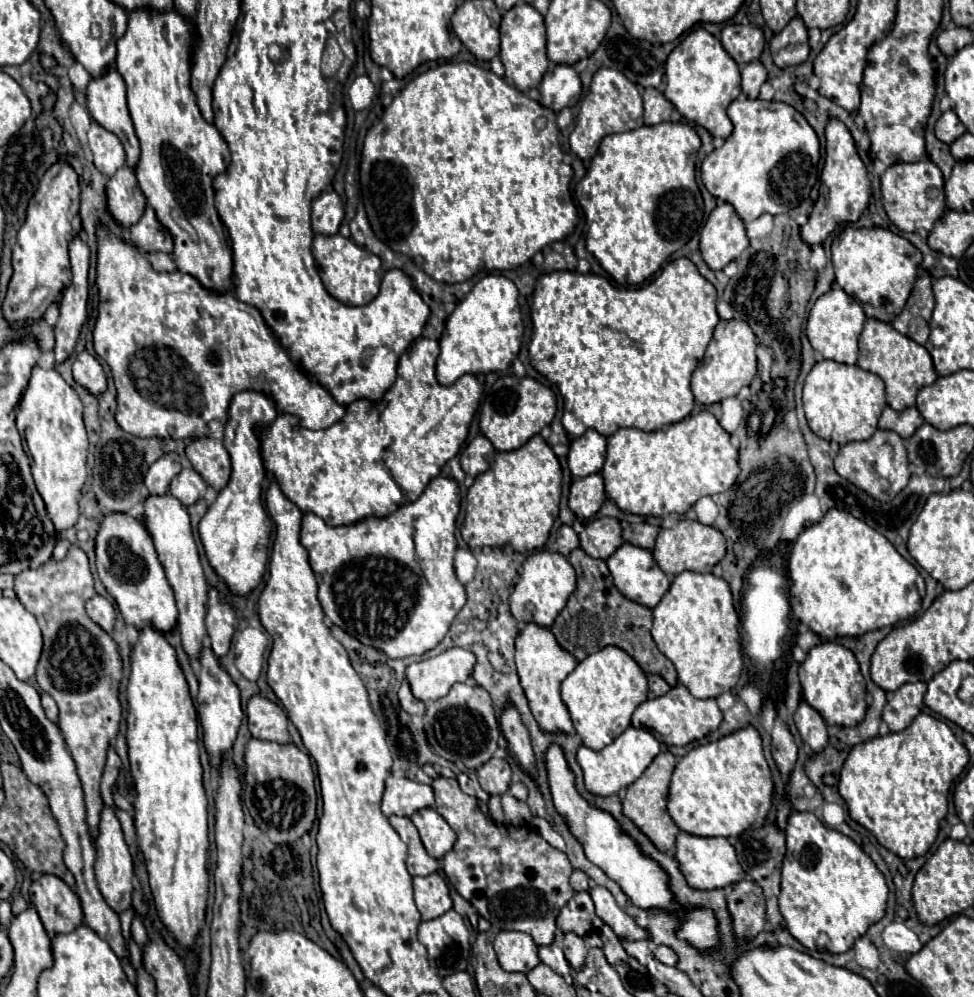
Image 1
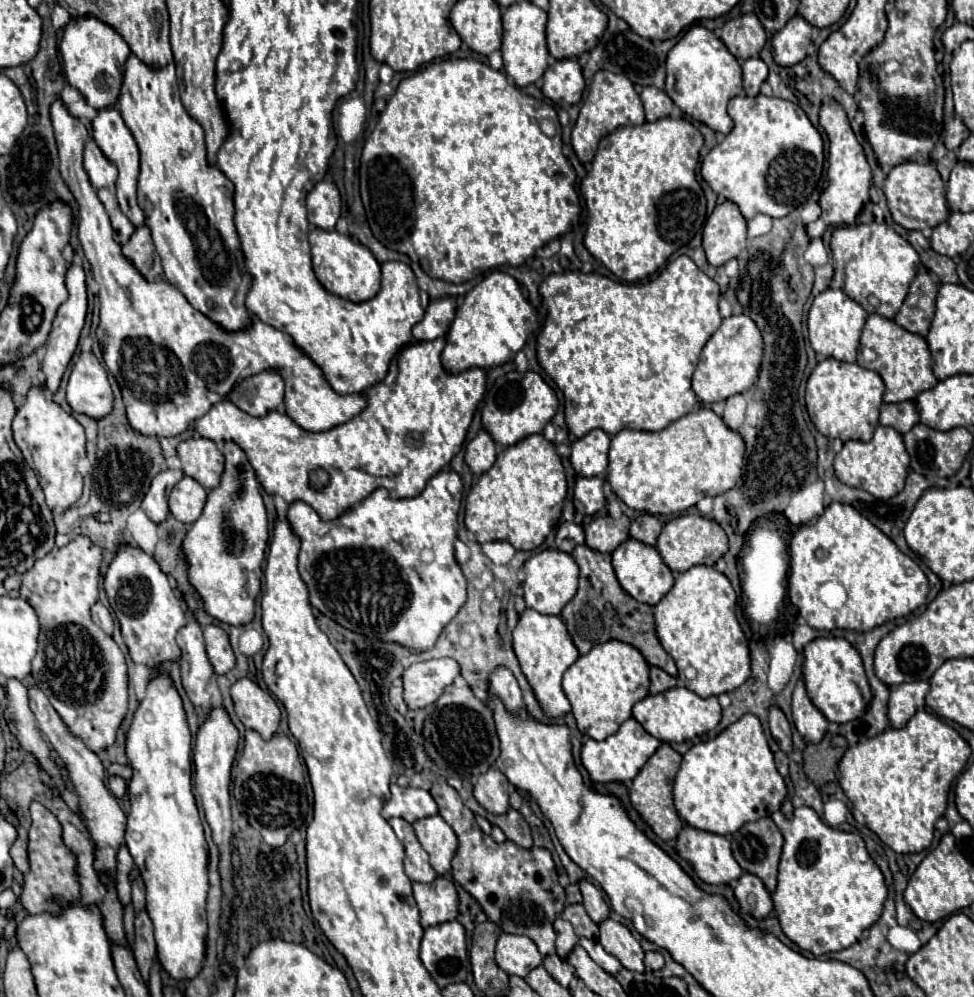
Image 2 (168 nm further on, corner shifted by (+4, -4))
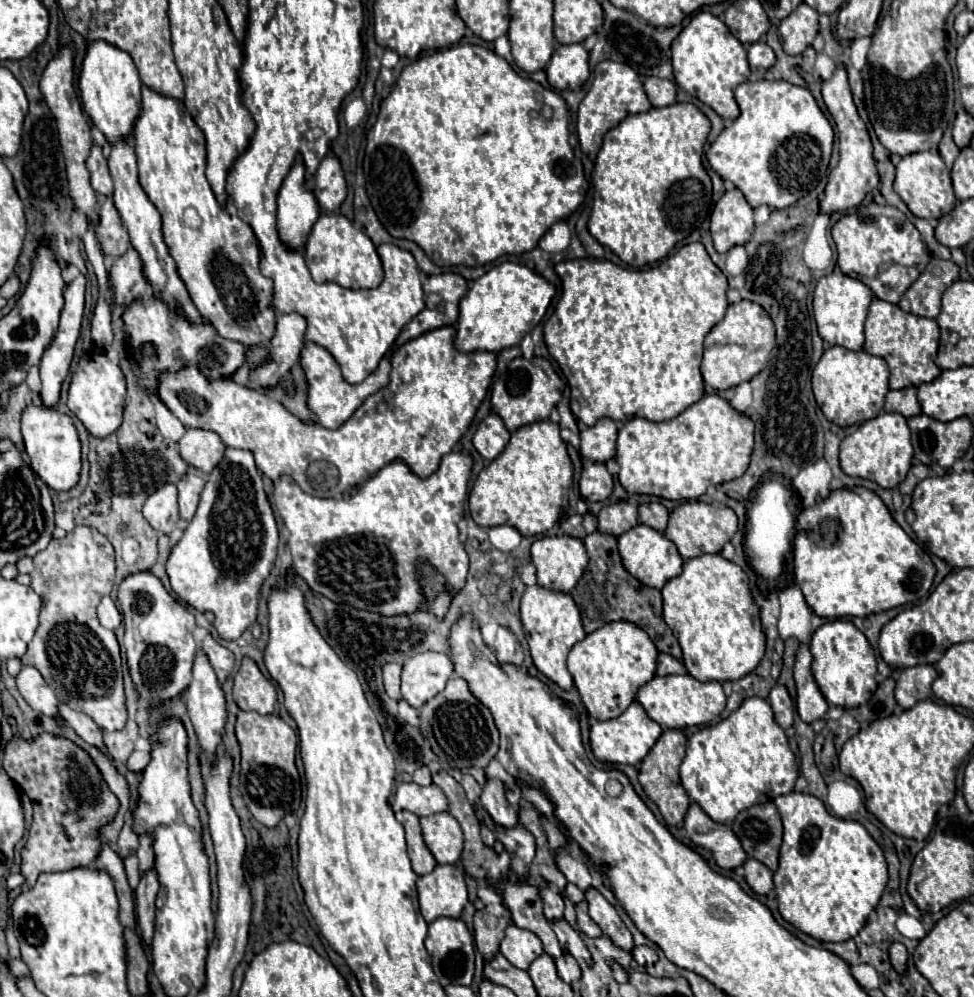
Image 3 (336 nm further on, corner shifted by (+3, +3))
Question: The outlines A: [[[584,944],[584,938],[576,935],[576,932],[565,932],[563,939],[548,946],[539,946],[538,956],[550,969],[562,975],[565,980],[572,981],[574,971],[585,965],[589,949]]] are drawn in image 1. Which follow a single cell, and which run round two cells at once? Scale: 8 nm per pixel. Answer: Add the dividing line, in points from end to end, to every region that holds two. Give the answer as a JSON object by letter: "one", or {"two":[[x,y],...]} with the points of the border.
{"A":{"two":[[558,941],[557,943],[565,958],[574,970]]}}

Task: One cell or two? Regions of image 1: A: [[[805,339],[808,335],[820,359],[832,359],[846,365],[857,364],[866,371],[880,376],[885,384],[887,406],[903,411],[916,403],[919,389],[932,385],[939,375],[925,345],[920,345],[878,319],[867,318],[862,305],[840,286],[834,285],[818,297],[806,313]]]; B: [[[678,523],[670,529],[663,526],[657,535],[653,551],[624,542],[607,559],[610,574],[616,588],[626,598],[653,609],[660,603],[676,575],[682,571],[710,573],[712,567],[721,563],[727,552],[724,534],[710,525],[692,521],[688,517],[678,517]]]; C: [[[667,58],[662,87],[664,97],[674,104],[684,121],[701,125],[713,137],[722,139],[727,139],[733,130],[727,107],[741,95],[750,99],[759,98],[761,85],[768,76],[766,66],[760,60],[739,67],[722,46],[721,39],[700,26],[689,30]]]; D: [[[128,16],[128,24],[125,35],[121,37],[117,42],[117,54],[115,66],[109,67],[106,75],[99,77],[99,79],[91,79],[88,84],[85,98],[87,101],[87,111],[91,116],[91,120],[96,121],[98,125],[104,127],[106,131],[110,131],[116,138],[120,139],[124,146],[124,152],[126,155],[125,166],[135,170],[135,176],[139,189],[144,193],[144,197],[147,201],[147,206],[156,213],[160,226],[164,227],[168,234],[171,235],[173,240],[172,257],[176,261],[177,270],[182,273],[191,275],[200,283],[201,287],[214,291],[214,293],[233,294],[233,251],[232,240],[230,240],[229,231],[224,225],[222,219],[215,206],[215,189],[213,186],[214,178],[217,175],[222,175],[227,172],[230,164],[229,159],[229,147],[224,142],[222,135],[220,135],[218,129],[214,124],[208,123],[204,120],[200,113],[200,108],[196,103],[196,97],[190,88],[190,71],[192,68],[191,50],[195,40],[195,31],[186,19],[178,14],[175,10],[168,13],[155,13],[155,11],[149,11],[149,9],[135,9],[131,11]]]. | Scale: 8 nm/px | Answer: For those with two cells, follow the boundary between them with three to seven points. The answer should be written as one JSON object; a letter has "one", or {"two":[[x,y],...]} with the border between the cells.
{"A":{"two":[[867,318],[857,337],[857,363]]},"B":{"two":[[652,551],[653,559],[659,568],[671,579]]},"C":{"two":[[740,67],[740,88],[742,94]]},"D":{"two":[[115,66],[123,80],[128,114],[139,140],[140,154],[135,170]]}}

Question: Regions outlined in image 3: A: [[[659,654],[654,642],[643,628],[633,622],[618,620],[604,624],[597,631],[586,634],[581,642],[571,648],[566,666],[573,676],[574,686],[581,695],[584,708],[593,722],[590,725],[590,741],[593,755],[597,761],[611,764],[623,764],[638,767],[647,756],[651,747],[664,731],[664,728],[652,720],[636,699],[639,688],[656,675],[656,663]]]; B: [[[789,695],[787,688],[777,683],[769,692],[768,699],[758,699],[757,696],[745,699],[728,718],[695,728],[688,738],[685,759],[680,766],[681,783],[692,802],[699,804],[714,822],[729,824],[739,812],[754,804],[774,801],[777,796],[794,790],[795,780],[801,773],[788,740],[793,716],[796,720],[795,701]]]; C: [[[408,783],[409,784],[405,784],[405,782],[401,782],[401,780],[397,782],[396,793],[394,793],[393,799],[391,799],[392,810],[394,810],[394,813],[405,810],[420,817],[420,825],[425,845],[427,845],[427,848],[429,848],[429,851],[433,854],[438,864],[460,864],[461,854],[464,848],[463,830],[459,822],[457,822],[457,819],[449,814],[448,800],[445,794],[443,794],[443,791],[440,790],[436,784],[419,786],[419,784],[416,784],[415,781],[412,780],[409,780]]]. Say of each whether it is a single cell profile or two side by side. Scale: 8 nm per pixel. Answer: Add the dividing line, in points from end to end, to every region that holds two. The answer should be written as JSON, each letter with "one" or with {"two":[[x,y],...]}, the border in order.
{"A":{"two":[[635,698],[619,715],[611,719],[593,720]]},"B":{"two":[[768,699],[774,719],[787,732]]},"C":{"two":[[447,811],[439,811],[420,817]]}}

